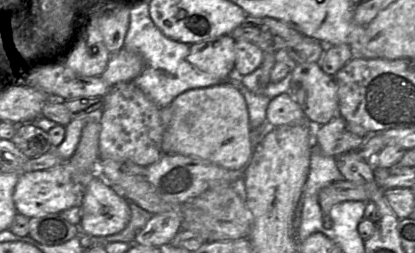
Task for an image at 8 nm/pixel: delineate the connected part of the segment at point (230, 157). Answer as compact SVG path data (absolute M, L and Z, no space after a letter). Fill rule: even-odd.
M235 83L195 88L178 95L170 104L172 118L161 141L161 151L209 161L229 170L243 170L253 152L250 123L245 99Z

